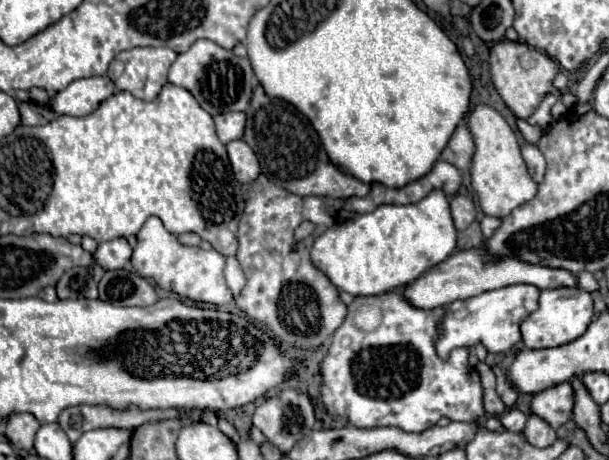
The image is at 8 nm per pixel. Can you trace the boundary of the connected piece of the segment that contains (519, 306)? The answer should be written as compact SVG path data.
M514 284L498 290L484 292L466 300L456 300L448 306L442 322L442 336L436 342L440 358L448 358L452 348L476 346L482 342L488 352L506 352L520 342L520 322L526 320L538 308L540 290L530 284Z

